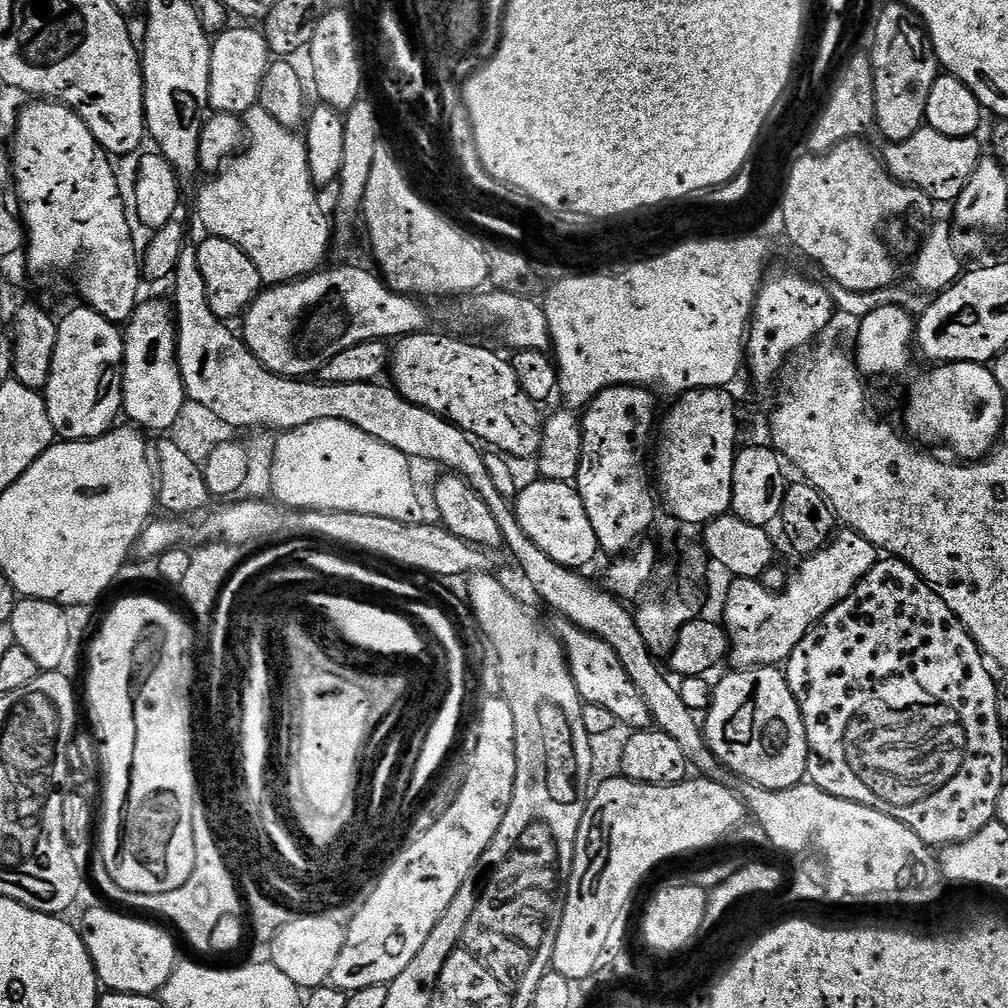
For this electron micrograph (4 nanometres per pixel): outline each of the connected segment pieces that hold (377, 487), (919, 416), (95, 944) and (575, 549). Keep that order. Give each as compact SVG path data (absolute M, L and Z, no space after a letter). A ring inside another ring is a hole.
M333 420L323 424L298 426L276 437L271 495L275 503L288 510L378 514L378 518L394 518L394 522L418 524L425 516L420 496L416 493L416 484L412 481L411 466L413 467L409 457L394 450L394 446L386 446L386 442L378 442L378 438L370 438L370 434L346 422Z
M970 361L941 364L932 370L913 382L908 392L903 427L917 441L925 440L920 441L925 445L940 444L945 440L964 462L975 462L989 455L997 447L996 435L1004 424L1006 404L995 371L983 363Z
M92 908L78 923L78 931L92 959L97 981L109 993L122 992L125 996L159 993L178 966L175 942L159 928L159 923L108 908Z
M536 478L533 484L519 489L514 501L516 517L526 530L526 538L542 550L556 564L573 570L584 570L595 556L601 555L598 534L594 534L594 526L590 526L590 517L586 514L586 506L582 506L580 493L572 484L563 484L553 480Z

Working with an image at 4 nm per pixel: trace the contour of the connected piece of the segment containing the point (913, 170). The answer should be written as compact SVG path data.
M925 126L910 134L906 142L888 142L883 145L884 168L895 180L903 184L912 184L932 197L933 201L954 202L960 197L962 190L966 190L966 184L980 165L982 153L978 141L976 136L954 138L938 134L938 130Z

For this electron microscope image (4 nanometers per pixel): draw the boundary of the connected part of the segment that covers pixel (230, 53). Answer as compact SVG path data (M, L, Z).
M244 26L248 28L228 28L224 33L221 34L220 37L213 39L212 43L212 57L210 58L210 74L209 74L209 100L208 103L210 105L211 111L213 113L228 113L232 116L239 117L241 114L247 114L249 110L257 107L259 98L260 98L260 87L262 86L262 80L264 75L266 74L266 70L268 69L270 63L270 53L268 51L268 43L266 42L266 38L264 37L263 31L254 29L252 26Z

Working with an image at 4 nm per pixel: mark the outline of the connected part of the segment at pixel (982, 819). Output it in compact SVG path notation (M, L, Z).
M895 558L877 559L876 565L856 584L856 588L834 610L814 624L811 630L798 642L798 646L786 661L788 685L800 707L802 722L806 726L808 743L807 779L826 794L842 798L846 802L861 804L878 810L890 818L905 824L922 842L929 846L964 844L973 840L983 828L993 823L998 810L998 794L1006 783L1004 776L1004 732L999 722L996 701L997 681L988 673L989 665L980 651L976 640L962 626L960 619L946 606L946 602L927 584L909 564Z

